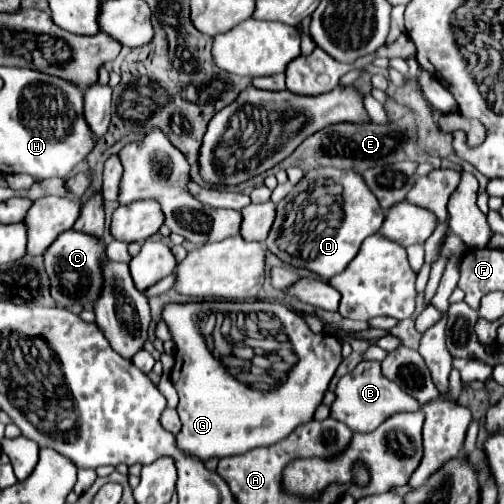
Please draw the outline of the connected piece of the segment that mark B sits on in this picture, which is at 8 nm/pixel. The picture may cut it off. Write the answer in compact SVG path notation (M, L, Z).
M362 360L350 374L342 376L334 394L336 394L336 400L330 406L330 418L344 422L352 432L370 432L376 426L380 426L384 418L396 412L412 412L420 408L416 398L406 394L392 380L388 380L380 370L380 362L374 362L374 360Z

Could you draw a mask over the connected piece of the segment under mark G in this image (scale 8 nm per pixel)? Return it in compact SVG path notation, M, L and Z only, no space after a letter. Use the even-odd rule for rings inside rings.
M258 300L258 312L266 312L268 316L276 318L280 322L280 330L290 336L290 346L294 352L294 364L286 370L286 362L274 364L274 368L268 368L268 374L262 374L264 370L258 370L252 360L246 362L240 356L236 356L236 348L232 348L232 358L216 358L212 350L208 348L206 336L202 334L198 320L208 310L214 310L212 302L184 302L184 304L166 304L162 308L162 320L166 322L172 340L176 344L176 362L172 368L172 384L178 390L180 402L178 402L178 416L182 420L182 430L176 436L180 442L180 450L192 450L192 454L200 454L200 458L208 460L212 456L224 458L232 454L244 454L256 446L270 446L272 442L280 442L280 438L286 438L298 424L304 424L312 420L314 410L320 406L324 392L328 390L328 384L342 362L342 344L336 336L328 332L314 334L306 322L292 310L286 308L282 302L266 302ZM212 384L214 394L206 394L208 386Z

